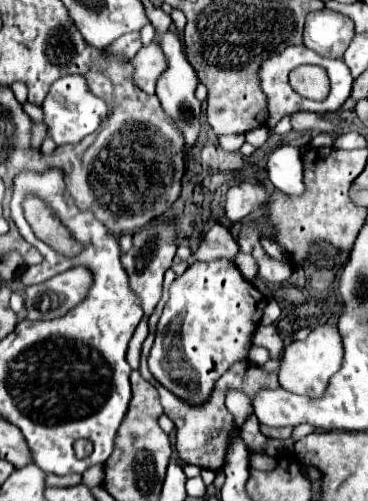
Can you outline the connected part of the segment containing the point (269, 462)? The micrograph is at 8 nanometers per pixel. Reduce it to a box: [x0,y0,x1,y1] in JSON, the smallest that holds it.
[248,453,277,471]

